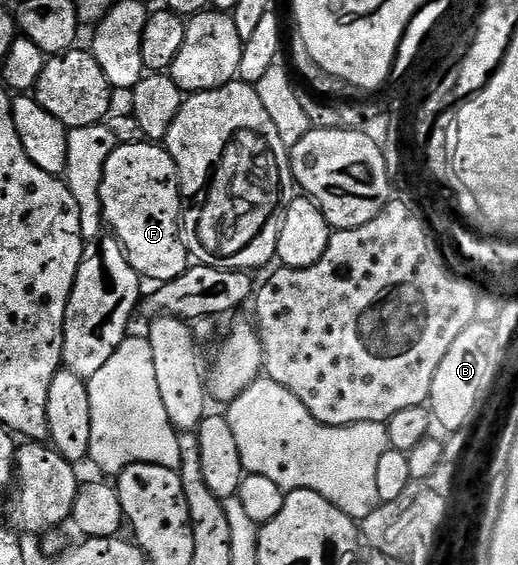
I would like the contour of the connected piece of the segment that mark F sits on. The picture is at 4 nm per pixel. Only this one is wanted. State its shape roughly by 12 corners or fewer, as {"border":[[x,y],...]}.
{"border":[[148,139],[103,167],[104,224],[146,282],[191,264],[175,159]]}

